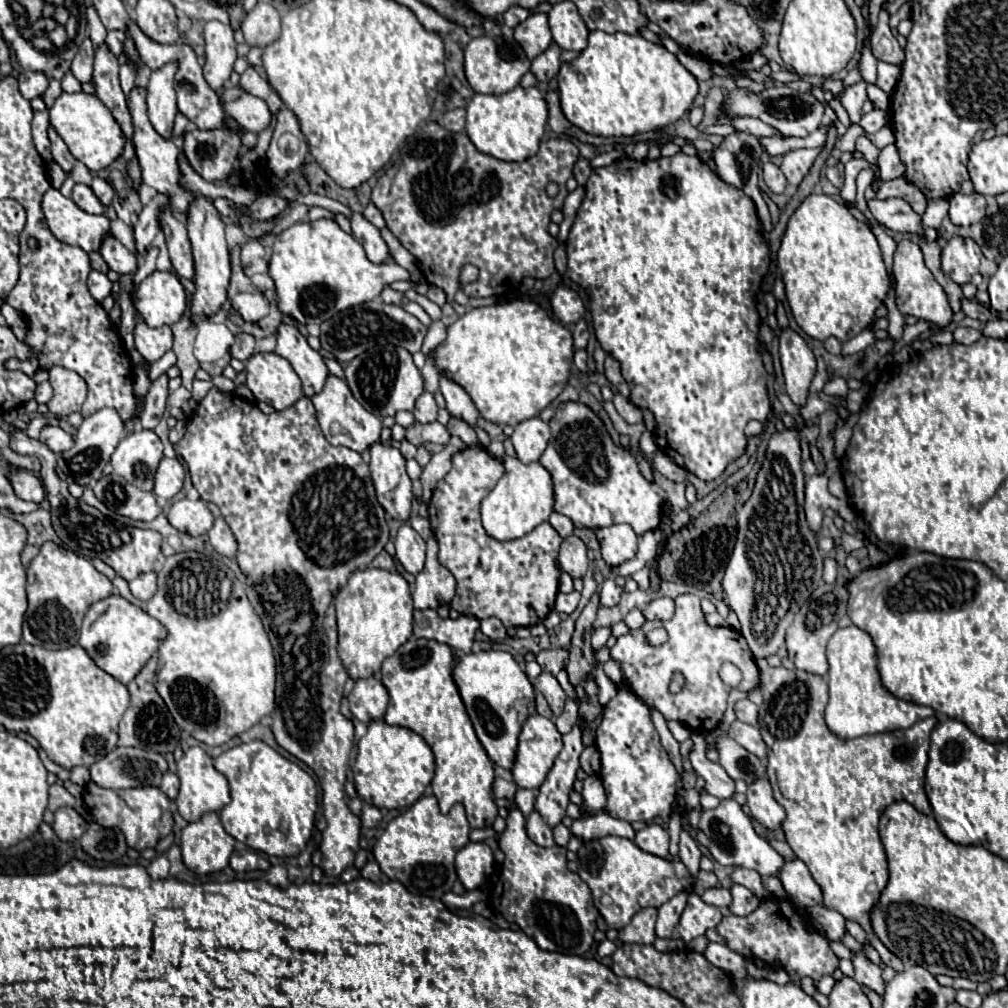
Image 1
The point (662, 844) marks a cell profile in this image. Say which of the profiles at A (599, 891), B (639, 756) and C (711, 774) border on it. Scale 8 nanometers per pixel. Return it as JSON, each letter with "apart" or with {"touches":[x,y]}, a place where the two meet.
{"A":{"touches":[647,851]},"B":{"touches":[655,821]},"C":"apart"}

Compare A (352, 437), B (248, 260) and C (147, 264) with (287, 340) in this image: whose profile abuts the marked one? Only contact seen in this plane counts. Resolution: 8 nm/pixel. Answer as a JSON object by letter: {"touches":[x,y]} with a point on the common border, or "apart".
{"A":{"touches":[322,388]},"B":"apart","C":"apart"}

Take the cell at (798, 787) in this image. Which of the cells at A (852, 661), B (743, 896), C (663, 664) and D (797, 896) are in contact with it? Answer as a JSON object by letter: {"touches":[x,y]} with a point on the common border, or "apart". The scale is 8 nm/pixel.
{"A":{"touches":[866,734]},"B":"apart","C":{"touches":[759,674]},"D":{"touches":[812,878]}}

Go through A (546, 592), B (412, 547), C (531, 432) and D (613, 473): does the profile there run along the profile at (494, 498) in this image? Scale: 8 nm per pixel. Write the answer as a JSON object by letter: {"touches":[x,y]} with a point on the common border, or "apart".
{"A":{"touches":[481,517]},"B":"apart","C":{"touches":[525,463]},"D":{"touches":[552,482]}}

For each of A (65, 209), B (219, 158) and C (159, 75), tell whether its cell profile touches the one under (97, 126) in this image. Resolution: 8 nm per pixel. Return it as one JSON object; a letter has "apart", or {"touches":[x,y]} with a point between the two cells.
{"A":"apart","B":"apart","C":"apart"}

